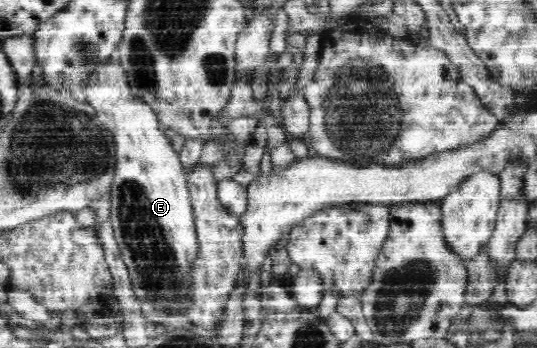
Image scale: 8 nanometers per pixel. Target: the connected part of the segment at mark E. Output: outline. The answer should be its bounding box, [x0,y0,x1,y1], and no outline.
[81,59,201,316]

